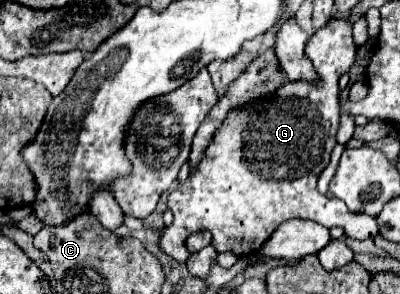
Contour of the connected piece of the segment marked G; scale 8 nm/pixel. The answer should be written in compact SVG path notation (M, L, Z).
M330 18L306 44L306 56L312 60L316 72L320 74L320 84L310 82L288 82L284 88L248 104L246 108L234 110L224 126L216 132L212 144L206 150L204 160L198 170L188 176L188 180L180 182L174 192L168 196L168 208L174 212L174 222L166 226L164 236L160 240L162 250L178 262L186 262L190 256L186 248L186 238L200 230L210 230L214 240L212 246L218 252L234 252L236 256L254 254L272 232L286 220L304 218L314 220L326 228L342 226L346 236L356 240L366 240L378 236L376 218L368 214L352 214L346 204L338 198L330 198L318 192L316 180L320 172L328 166L332 148L336 146L336 130L340 124L340 88L338 78L350 70L356 60L358 46L352 38L352 24L346 18Z

